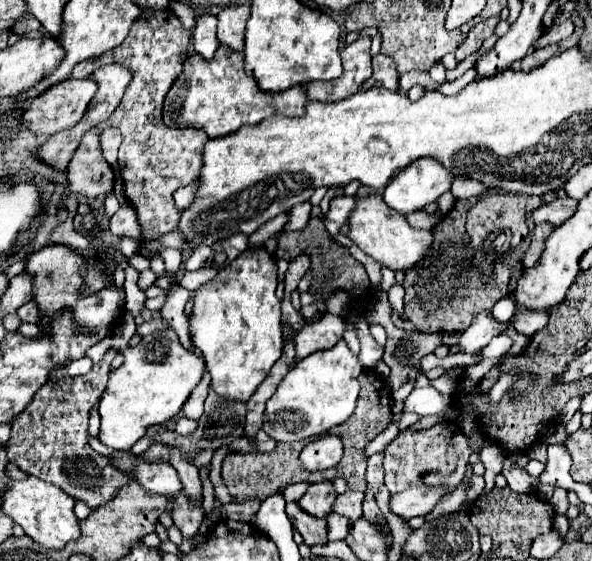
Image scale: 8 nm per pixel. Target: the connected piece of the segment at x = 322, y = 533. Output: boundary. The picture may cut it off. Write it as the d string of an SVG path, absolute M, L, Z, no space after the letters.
M297 501L293 503L287 503L287 509L289 513L289 519L293 523L293 527L303 535L303 541L307 545L317 545L317 543L325 543L327 541L327 519L319 519L319 517L313 517L309 513L305 513Z

